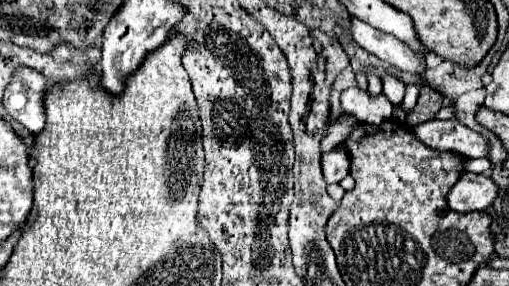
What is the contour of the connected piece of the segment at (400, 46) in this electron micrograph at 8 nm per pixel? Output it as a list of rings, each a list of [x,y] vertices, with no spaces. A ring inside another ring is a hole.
[[[351,18],[351,36],[363,50],[375,54],[377,58],[395,66],[401,72],[421,74],[427,70],[423,52],[415,52],[411,46],[407,46],[393,34],[375,30],[367,22],[361,22],[359,18]]]

